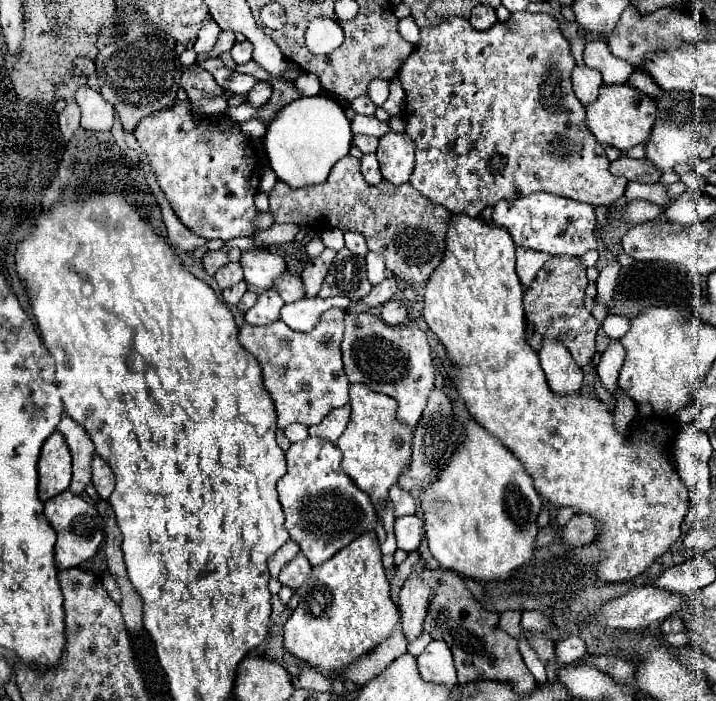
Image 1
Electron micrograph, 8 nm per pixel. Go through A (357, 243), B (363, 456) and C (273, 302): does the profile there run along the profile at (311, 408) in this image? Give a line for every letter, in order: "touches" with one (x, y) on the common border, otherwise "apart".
A: apart
B: touches (348, 394)
C: touches (262, 325)

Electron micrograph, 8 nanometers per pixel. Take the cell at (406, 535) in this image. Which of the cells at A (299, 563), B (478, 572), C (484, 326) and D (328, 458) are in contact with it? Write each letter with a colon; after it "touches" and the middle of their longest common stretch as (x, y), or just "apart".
A: apart
B: touches (424, 523)
C: apart
D: apart

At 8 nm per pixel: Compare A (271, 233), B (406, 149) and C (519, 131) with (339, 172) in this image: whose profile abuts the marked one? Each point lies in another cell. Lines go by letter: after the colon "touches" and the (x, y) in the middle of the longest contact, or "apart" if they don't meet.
A: touches (288, 222)
B: touches (394, 183)
C: touches (429, 198)

